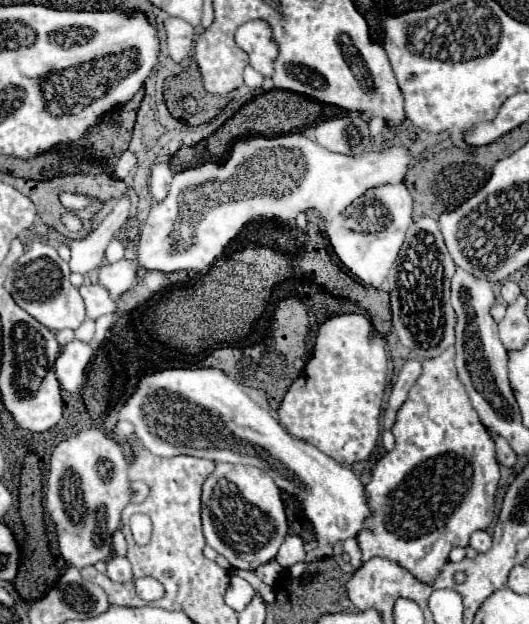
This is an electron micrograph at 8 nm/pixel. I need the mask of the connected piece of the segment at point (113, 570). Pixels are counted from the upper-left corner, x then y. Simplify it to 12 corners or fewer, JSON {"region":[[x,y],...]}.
{"region":[[112,556],[106,576],[114,582],[132,582],[130,562]]}

